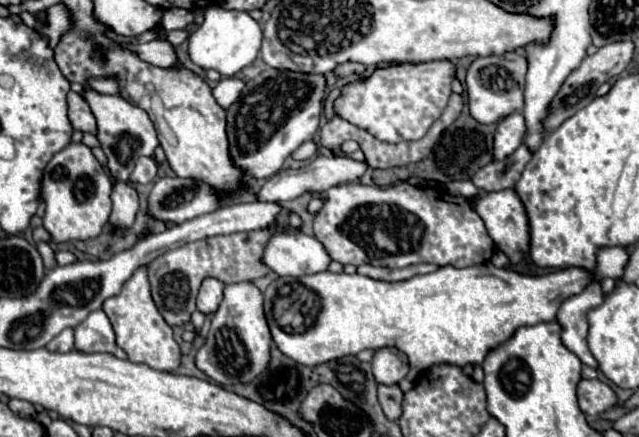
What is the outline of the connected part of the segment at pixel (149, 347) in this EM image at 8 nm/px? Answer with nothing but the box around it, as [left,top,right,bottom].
[102,266,180,372]

